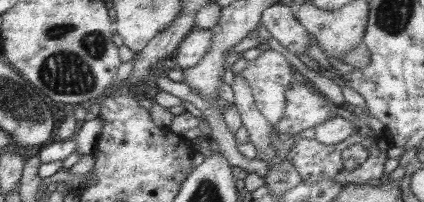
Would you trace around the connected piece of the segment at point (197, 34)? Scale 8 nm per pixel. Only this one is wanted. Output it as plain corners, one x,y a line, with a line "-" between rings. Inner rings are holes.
191,29
191,33
179,43
173,59
177,61
177,69
185,71
195,67
207,55
211,47
211,31
207,29

